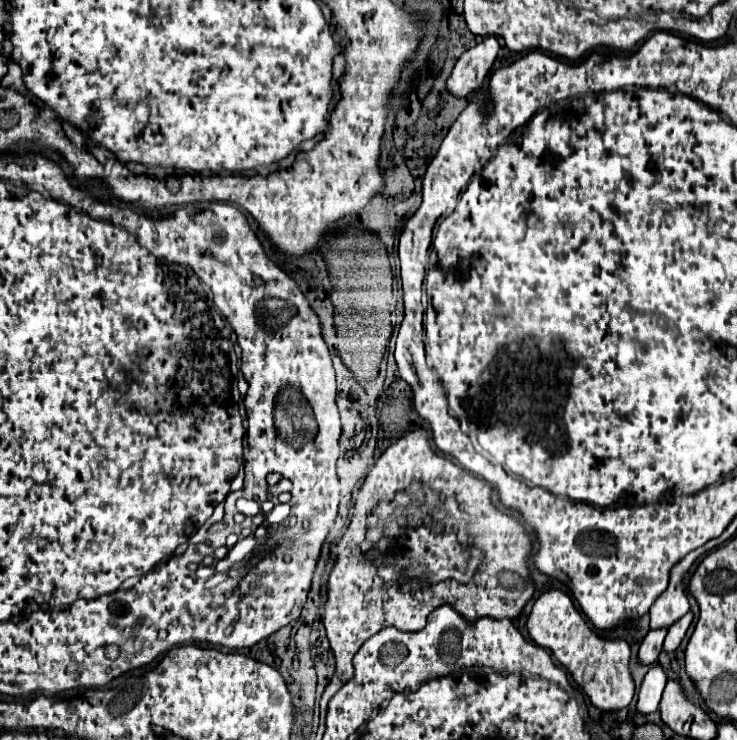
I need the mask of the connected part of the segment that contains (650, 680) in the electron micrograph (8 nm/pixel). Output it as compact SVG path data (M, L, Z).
M652 666L642 682L642 688L640 688L640 694L638 694L638 704L636 704L636 710L640 714L652 714L658 710L658 704L660 704L660 698L662 698L662 690L666 686L666 674L660 666Z

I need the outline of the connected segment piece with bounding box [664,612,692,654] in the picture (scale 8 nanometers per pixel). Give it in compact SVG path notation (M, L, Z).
M688 612L684 618L680 618L676 624L672 624L672 628L668 628L668 634L666 634L666 640L664 640L664 652L672 654L672 652L678 650L678 646L684 640L690 624L692 624L692 612Z

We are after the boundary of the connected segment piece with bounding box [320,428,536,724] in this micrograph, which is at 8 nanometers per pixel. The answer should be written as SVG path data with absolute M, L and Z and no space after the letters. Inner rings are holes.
M420 428L420 430L406 432L394 444L390 444L382 452L382 456L376 460L372 470L366 474L364 484L358 490L358 496L352 508L350 526L336 544L336 564L326 582L326 604L324 604L326 610L324 610L322 622L326 628L332 654L336 658L336 672L330 678L320 698L322 724L324 724L324 712L330 698L354 676L354 666L352 666L354 654L372 634L380 632L382 628L394 626L402 632L424 628L428 614L442 604L450 604L456 612L460 612L460 616L466 616L470 624L474 624L480 618L516 620L536 590L534 580L530 578L530 568L528 568L530 552L532 552L530 532L520 524L518 518L500 512L492 504L492 486L486 480L470 474L462 466L454 464L452 460L436 454L430 446L426 430ZM412 480L426 482L434 492L440 492L442 498L456 496L462 508L470 514L472 544L484 554L484 562L480 564L472 582L460 584L456 580L446 580L428 590L414 590L414 592L402 594L398 582L392 582L386 586L382 578L378 576L376 568L372 568L374 562L364 560L360 542L364 540L364 534L366 534L368 512L374 508L374 502L378 498L392 500L394 492L404 490Z

